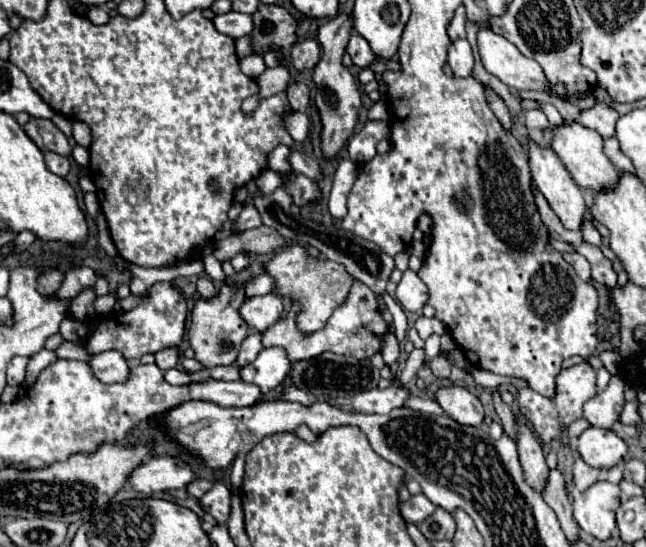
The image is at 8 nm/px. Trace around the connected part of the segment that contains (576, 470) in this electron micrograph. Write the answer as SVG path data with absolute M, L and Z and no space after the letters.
M581 457L575 459L573 463L573 485L579 489L579 491L585 491L587 487L591 487L599 477L599 471L589 467Z

